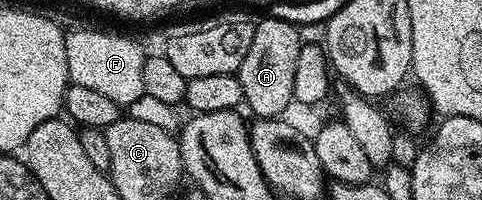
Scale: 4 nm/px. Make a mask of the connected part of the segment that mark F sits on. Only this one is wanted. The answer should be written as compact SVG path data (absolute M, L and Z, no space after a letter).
M68 30L64 35L66 40L66 64L68 65L69 79L82 88L91 88L101 96L114 100L122 108L135 104L139 98L145 97L142 84L142 68L144 67L144 54L139 48L135 37L127 38L124 34L107 34L104 30Z

